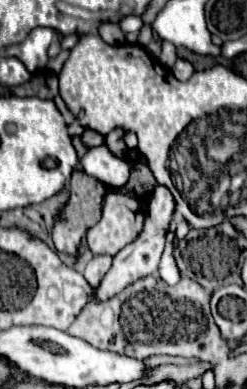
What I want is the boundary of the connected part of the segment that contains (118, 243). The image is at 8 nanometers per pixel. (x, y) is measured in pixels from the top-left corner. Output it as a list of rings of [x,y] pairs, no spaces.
[[[109,192],[101,220],[87,232],[89,250],[93,254],[115,256],[125,244],[135,240],[143,228],[143,220],[145,210],[139,200],[121,192]]]

